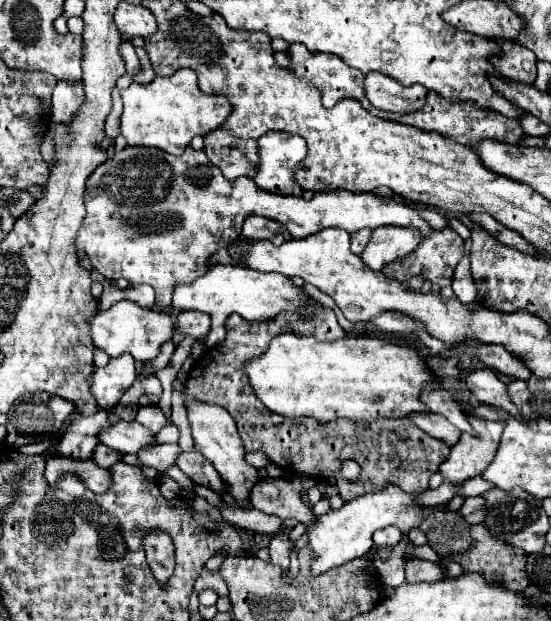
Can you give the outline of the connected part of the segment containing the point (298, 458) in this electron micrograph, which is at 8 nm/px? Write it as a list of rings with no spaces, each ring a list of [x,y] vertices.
[[[315,305],[313,311],[315,311],[313,319],[301,319],[297,313],[281,313],[279,317],[275,317],[271,321],[261,321],[261,323],[243,321],[243,317],[239,317],[237,313],[229,315],[229,319],[225,321],[225,329],[227,329],[225,341],[217,347],[205,349],[205,353],[193,363],[193,369],[189,371],[187,381],[185,381],[185,395],[189,399],[197,399],[203,403],[225,407],[237,423],[245,451],[263,451],[275,465],[279,465],[287,473],[309,475],[315,479],[321,477],[321,481],[335,481],[337,483],[337,481],[341,481],[341,463],[351,459],[351,461],[357,461],[361,471],[365,473],[365,493],[379,491],[385,485],[397,485],[397,487],[405,489],[407,493],[425,491],[429,485],[427,475],[431,479],[431,475],[447,459],[449,447],[443,441],[437,441],[437,439],[429,437],[427,433],[423,433],[411,419],[379,419],[375,423],[335,419],[335,421],[327,421],[327,423],[319,425],[319,421],[315,421],[315,419],[303,419],[303,417],[301,419],[287,419],[287,417],[275,415],[255,397],[255,393],[249,385],[249,377],[245,373],[245,363],[253,357],[261,357],[269,349],[269,343],[273,337],[277,337],[279,333],[297,333],[297,335],[305,335],[305,337],[313,335],[317,341],[335,341],[345,335],[345,331],[339,327],[339,323],[335,319],[335,313],[329,307]]]

